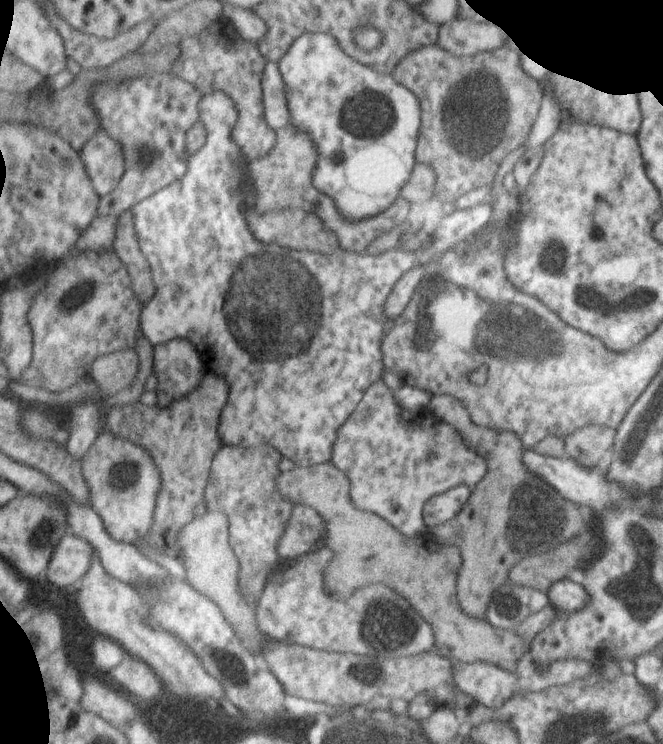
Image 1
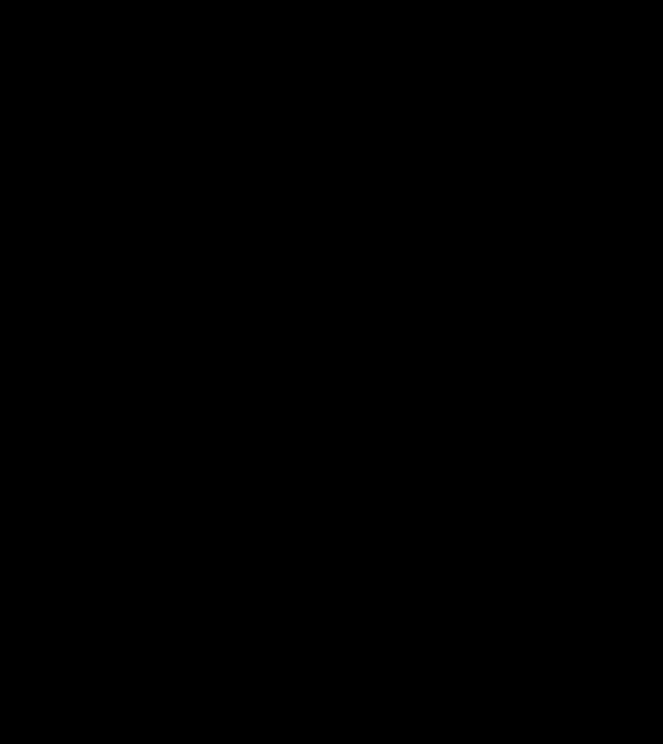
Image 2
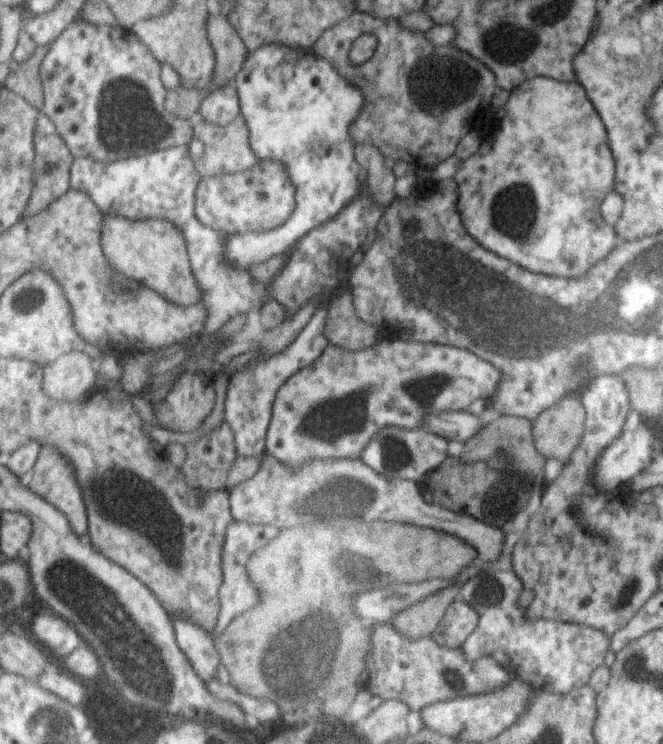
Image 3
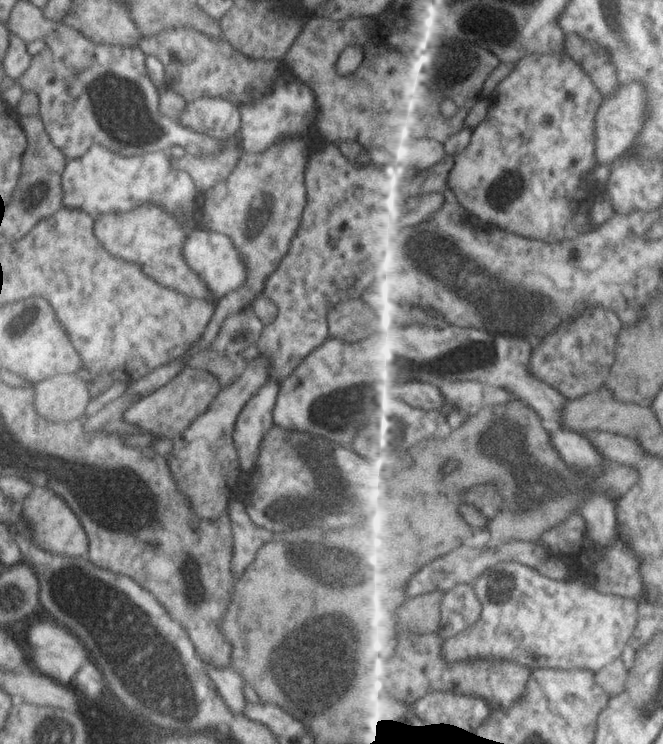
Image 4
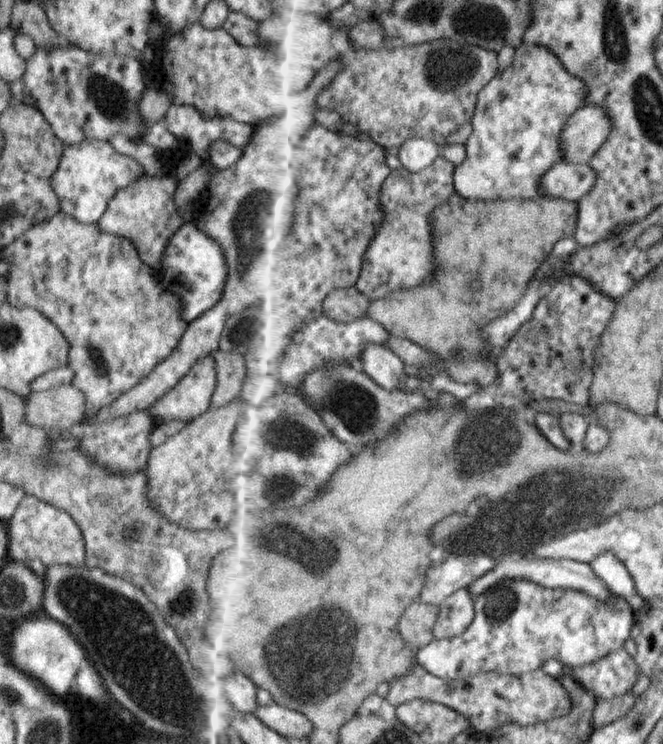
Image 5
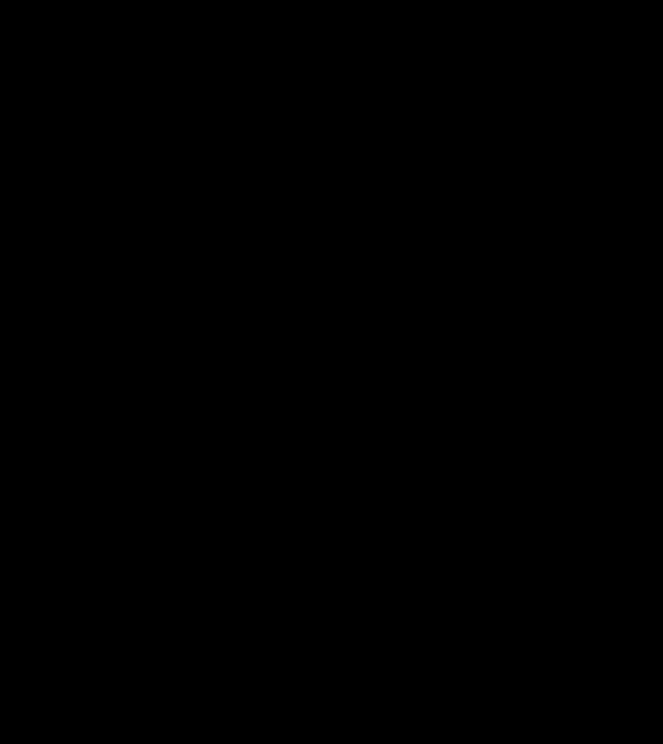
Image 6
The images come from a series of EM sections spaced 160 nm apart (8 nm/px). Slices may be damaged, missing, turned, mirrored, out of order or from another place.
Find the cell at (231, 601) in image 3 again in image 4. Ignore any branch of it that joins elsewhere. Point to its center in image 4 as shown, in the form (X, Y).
(248, 538)

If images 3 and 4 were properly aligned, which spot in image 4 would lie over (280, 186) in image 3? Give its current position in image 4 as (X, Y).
(280, 188)

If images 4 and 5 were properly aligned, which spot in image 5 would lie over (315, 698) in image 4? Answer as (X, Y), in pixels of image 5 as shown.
(317, 683)

